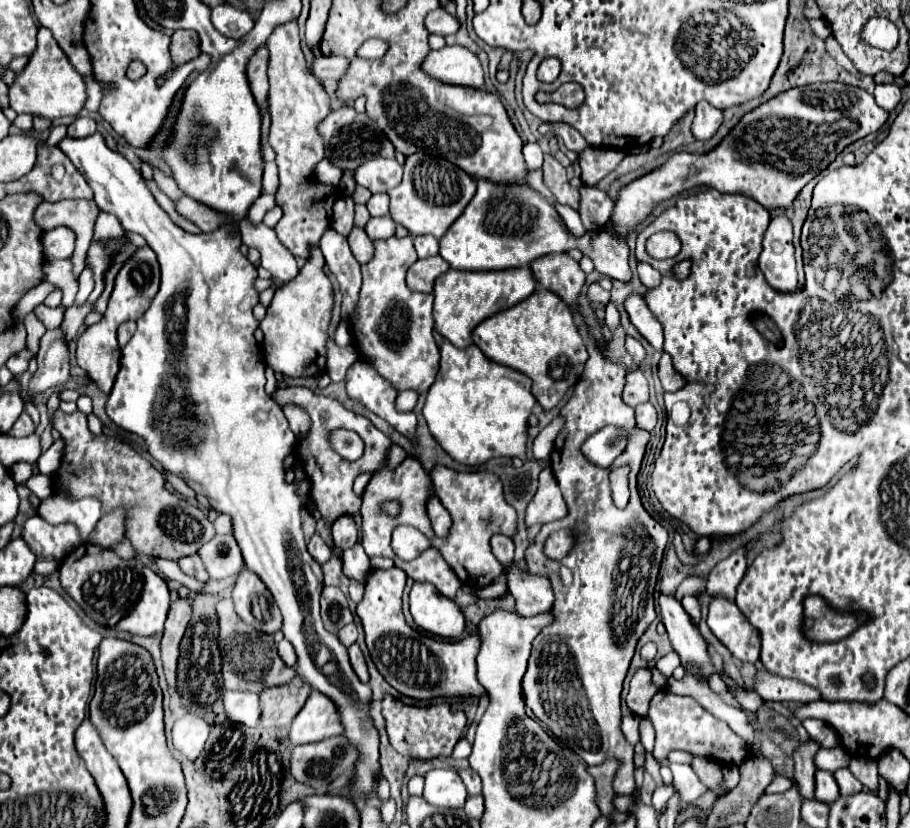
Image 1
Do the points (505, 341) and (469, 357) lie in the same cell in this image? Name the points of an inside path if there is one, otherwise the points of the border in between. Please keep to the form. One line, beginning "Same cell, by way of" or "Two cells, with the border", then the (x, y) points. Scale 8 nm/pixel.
Two cells, with the border (474, 345), (478, 346), (488, 360), (516, 369), (518, 372), (528, 376), (528, 378), (531, 378), (533, 382), (531, 391), (536, 399), (537, 406)

